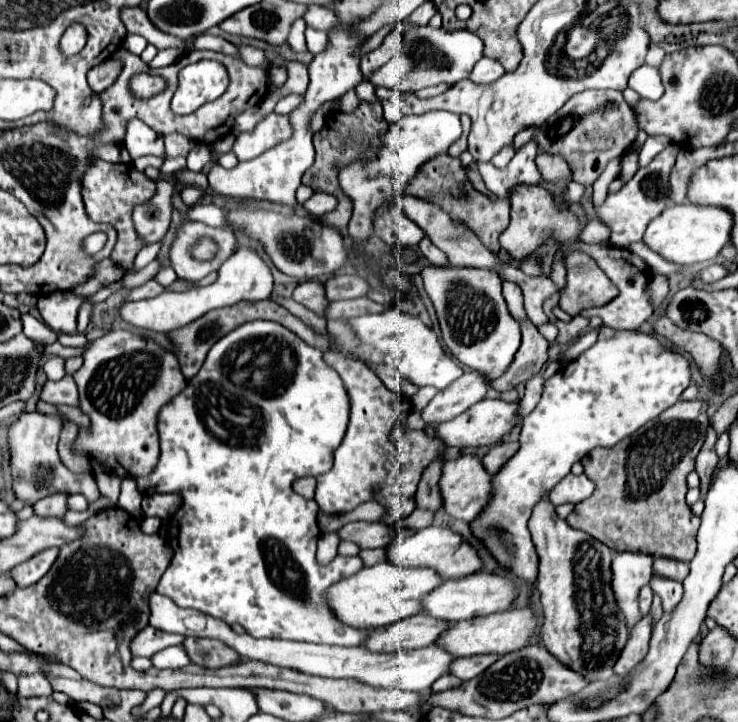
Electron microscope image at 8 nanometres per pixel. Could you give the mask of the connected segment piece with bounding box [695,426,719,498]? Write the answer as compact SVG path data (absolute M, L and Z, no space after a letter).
M709 426L707 428L707 438L705 438L705 444L697 456L697 474L701 478L701 498L707 494L707 488L709 488L709 482L713 478L713 472L719 464L719 458L715 454L715 442L717 442L717 432Z

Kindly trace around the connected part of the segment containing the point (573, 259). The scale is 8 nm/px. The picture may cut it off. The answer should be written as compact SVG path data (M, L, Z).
M571 252L565 258L567 286L560 291L559 308L571 316L581 310L603 306L617 296L615 284L601 272L595 260L583 252Z

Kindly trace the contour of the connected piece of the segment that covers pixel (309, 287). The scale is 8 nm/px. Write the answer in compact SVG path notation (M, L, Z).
M307 280L307 282L301 282L295 292L293 292L293 298L297 302L301 302L303 306L307 306L311 312L315 312L317 316L323 316L327 306L329 306L329 300L325 296L325 286L323 282L319 280Z

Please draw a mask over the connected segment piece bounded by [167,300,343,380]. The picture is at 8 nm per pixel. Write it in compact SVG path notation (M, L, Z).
M259 300L259 302L239 302L239 304L233 304L233 306L227 306L227 308L217 308L215 312L207 312L203 316L199 316L199 320L193 320L191 324L183 326L183 328L177 328L175 332L169 332L167 336L171 338L173 342L173 354L177 356L179 364L181 364L181 372L183 376L189 380L195 376L195 372L199 372L199 368L203 366L203 360L207 356L207 352L211 350L211 346L225 334L229 334L231 330L235 330L239 324L245 324L245 322L251 322L251 320L271 320L271 322L277 322L285 328L289 328L291 332L295 332L299 338L303 338L309 346L315 346L323 352L343 352L337 348L335 342L331 342L331 336L329 332L327 334L317 334L311 326L307 326L301 318L293 316L287 308L275 304L273 300Z

